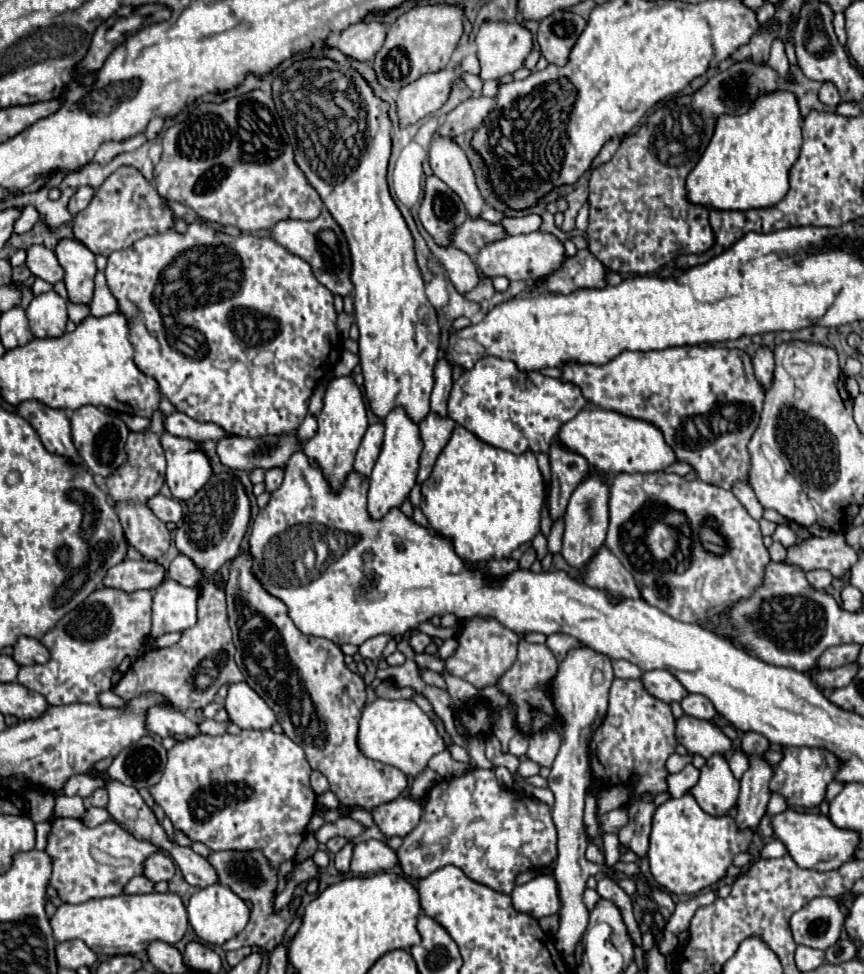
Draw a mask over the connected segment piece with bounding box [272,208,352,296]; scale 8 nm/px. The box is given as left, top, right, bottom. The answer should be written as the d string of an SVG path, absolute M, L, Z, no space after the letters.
M326 208L320 212L316 220L310 220L310 222L282 220L274 226L272 234L280 246L284 246L292 254L298 254L302 260L306 260L312 266L316 280L324 284L332 294L340 294L340 296L352 294L352 280L350 280L352 262L350 262L348 244L340 226L336 224L336 220L330 216Z

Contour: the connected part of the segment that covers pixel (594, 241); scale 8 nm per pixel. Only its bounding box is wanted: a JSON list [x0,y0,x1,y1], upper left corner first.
[588,60,778,274]

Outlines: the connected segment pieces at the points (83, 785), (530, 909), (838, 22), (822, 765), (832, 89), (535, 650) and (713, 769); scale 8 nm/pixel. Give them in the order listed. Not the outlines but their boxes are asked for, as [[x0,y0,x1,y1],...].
[[52,774,104,798],[512,874,560,918],[833,12,847,46],[770,746,840,808],[820,82,842,108],[496,640,558,734],[690,754,740,816]]

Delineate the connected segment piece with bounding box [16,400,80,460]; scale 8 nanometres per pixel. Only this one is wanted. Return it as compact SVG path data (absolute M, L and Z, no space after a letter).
M30 400L18 404L16 412L34 426L48 452L58 452L74 460L80 460L76 456L76 448L72 448L70 420L66 418L64 410L50 408L38 400Z

